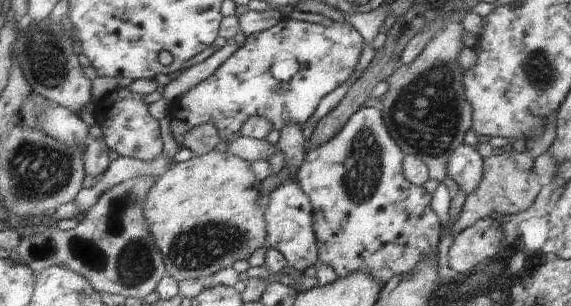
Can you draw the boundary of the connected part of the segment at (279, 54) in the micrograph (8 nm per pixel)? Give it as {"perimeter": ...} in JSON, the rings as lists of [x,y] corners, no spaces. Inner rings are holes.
{"perimeter":[[[283,19],[274,28],[250,35],[247,37],[246,44],[237,53],[234,53],[218,69],[217,73],[188,91],[177,102],[177,105],[172,107],[170,123],[173,138],[181,148],[183,145],[181,140],[192,129],[203,124],[212,123],[218,127],[222,141],[230,142],[242,135],[242,127],[254,116],[266,117],[269,121],[272,121],[273,127],[278,131],[281,131],[288,122],[297,122],[304,125],[306,121],[311,121],[312,116],[316,114],[320,101],[326,95],[333,93],[338,87],[341,87],[352,78],[358,63],[360,63],[364,44],[362,35],[354,25],[339,20],[334,20],[333,24],[326,27],[326,25],[316,23]],[[287,59],[296,60],[300,65],[300,69],[290,81],[286,83],[274,82],[272,75],[270,75],[272,65]]]}

